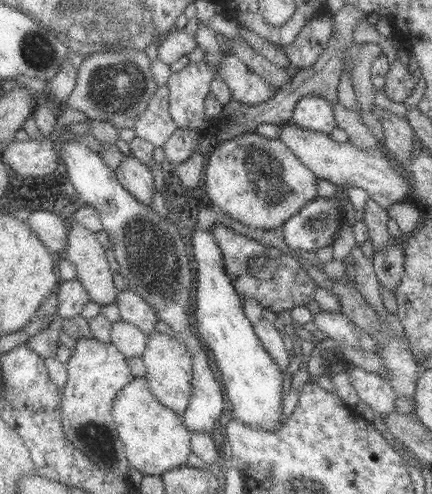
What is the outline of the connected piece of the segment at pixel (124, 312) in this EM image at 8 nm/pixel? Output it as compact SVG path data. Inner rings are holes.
M125 289L120 291L115 302L118 304L123 322L138 327L148 336L157 333L158 313L142 296L130 289Z

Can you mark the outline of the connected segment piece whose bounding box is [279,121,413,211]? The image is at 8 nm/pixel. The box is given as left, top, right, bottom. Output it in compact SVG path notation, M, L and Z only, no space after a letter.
M290 121L281 126L279 139L298 157L298 160L300 160L306 168L309 168L319 179L329 180L343 189L354 186L363 188L369 193L369 198L377 202L384 210L388 211L393 204L398 202L412 200L413 189L410 183L410 175L402 175L400 170L398 172L392 167L394 162L386 155L382 146L377 146L377 148L373 148L373 150L360 150L357 146L349 142L336 142L332 140L330 135L302 128L302 126L293 124Z

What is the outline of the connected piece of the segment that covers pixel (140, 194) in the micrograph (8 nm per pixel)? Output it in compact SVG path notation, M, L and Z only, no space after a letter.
M132 154L125 156L123 164L115 171L118 179L138 202L151 206L155 196L152 167L144 164Z

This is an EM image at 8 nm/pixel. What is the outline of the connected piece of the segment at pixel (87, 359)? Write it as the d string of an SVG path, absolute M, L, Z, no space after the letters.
M94 337L80 338L76 342L72 361L66 366L69 382L65 387L63 403L63 417L69 437L100 470L126 477L130 462L110 412L117 393L135 380L135 374L112 342L100 342Z

